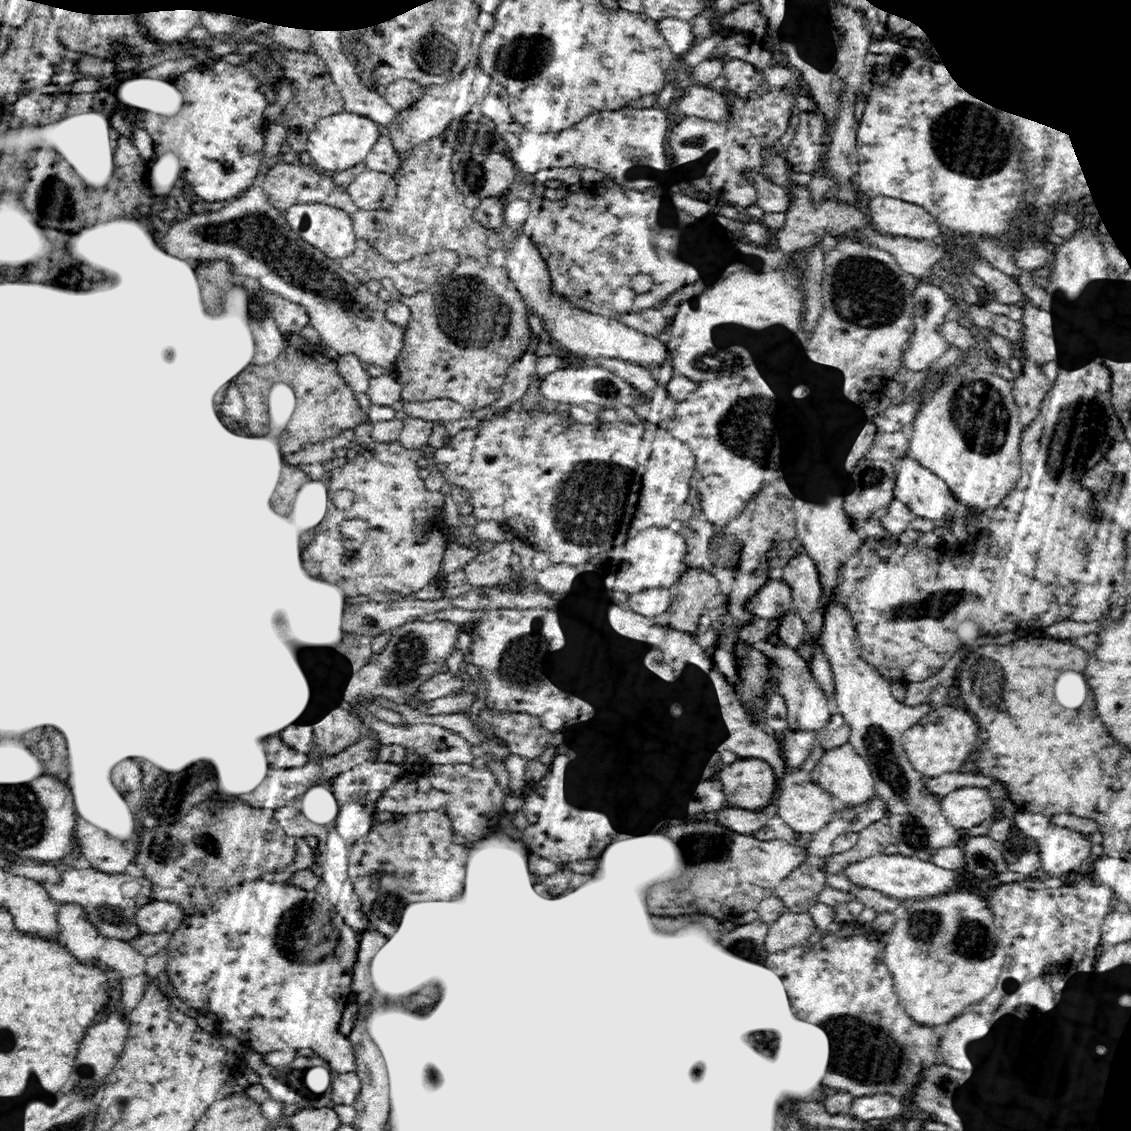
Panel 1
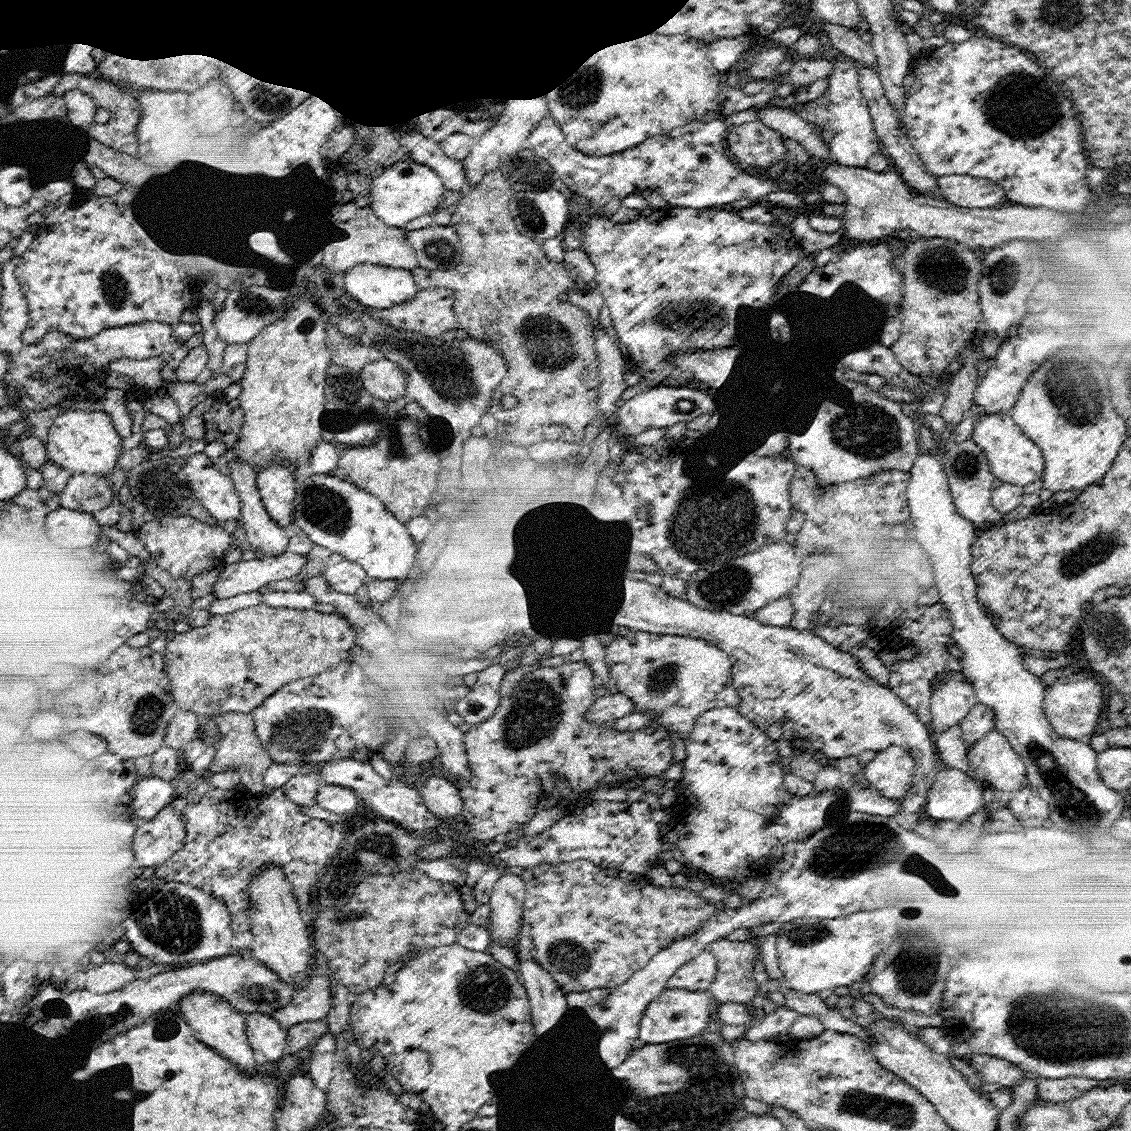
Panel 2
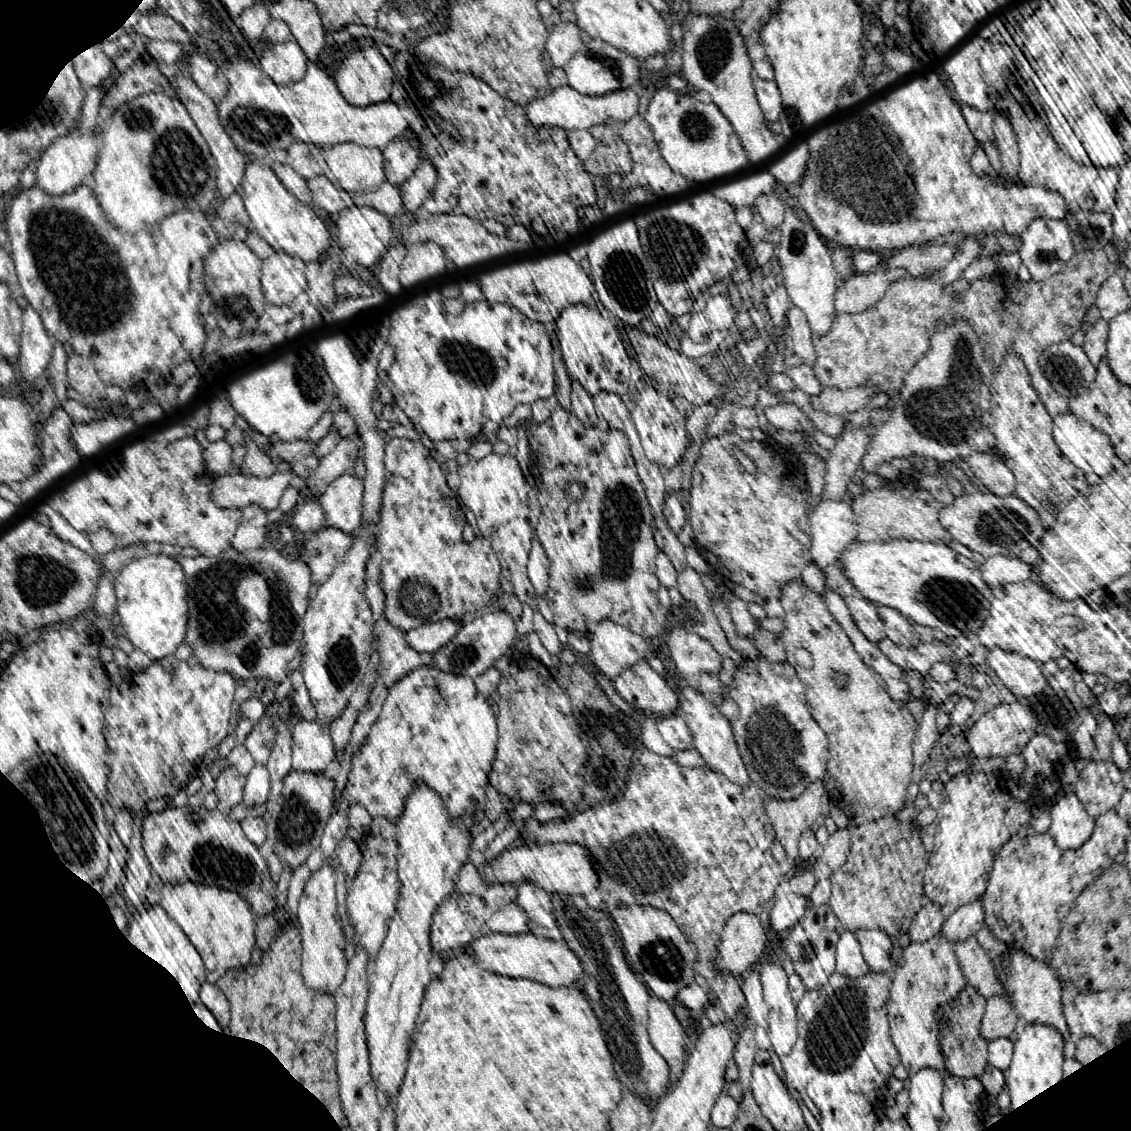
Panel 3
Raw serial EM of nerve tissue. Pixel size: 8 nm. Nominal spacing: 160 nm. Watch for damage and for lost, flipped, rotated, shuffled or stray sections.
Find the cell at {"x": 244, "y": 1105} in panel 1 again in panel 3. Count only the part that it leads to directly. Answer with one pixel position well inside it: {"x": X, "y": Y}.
{"x": 322, "y": 951}

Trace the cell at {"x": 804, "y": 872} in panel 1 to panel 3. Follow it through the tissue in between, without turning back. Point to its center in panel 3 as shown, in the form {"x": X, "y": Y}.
{"x": 285, "y": 276}

